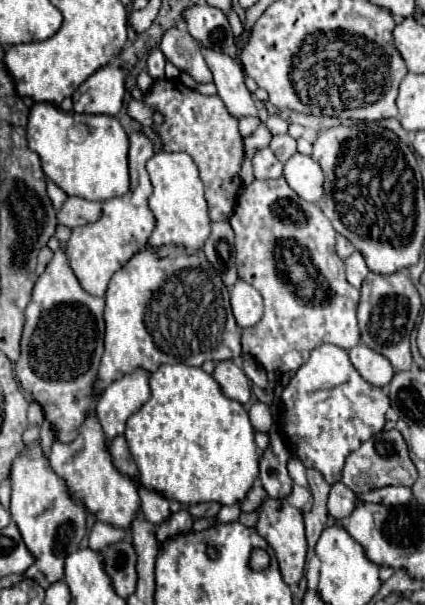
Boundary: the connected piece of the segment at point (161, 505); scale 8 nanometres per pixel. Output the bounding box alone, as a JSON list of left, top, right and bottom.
[139,487,181,525]

